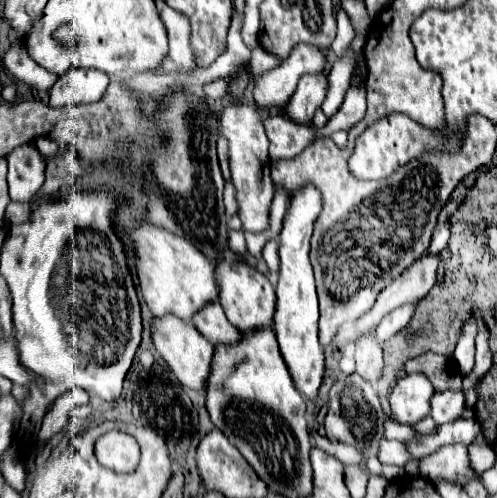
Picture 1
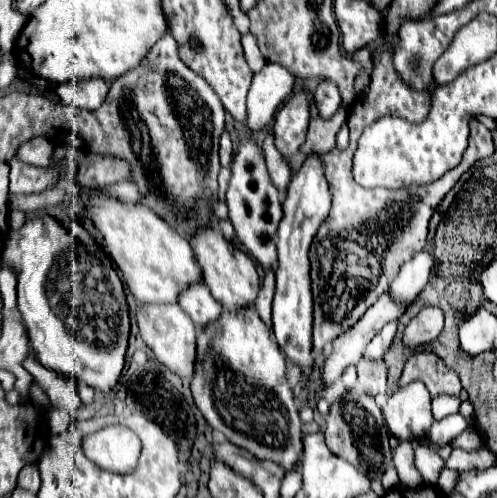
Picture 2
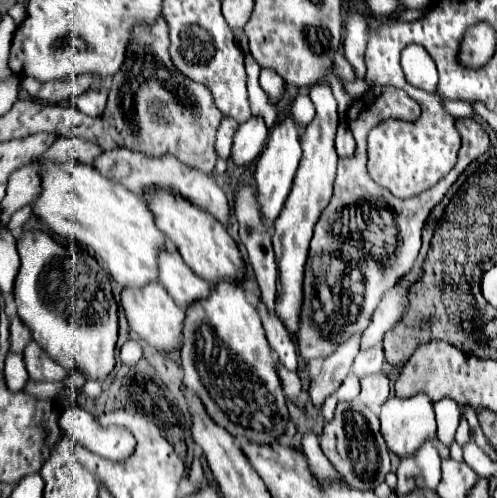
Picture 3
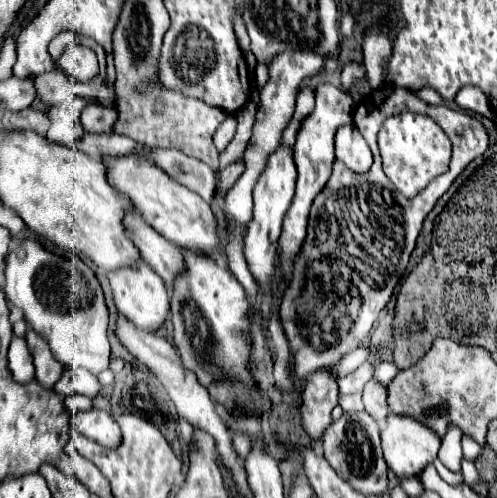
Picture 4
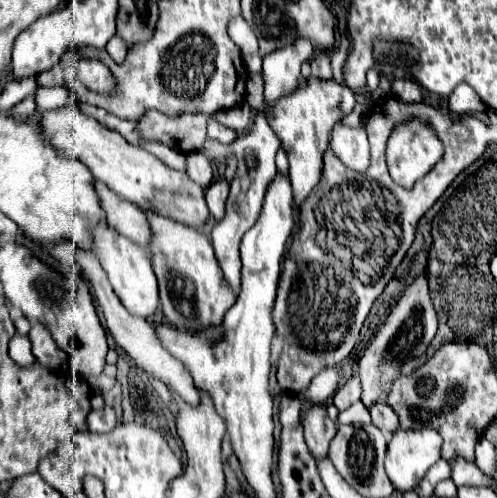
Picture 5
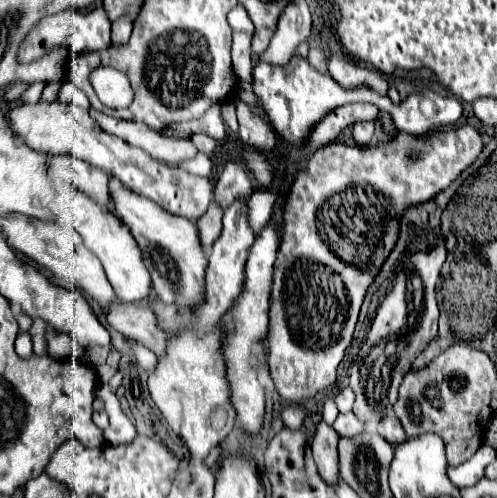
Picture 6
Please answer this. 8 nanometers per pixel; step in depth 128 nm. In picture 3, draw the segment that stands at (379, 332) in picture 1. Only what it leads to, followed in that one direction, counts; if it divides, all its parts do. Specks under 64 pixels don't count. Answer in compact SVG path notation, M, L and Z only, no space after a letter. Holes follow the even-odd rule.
M374 346L370 350L364 350L354 360L354 374L356 376L360 374L358 378L376 374L376 372L382 370L382 362L384 362L384 350L382 350L382 346Z

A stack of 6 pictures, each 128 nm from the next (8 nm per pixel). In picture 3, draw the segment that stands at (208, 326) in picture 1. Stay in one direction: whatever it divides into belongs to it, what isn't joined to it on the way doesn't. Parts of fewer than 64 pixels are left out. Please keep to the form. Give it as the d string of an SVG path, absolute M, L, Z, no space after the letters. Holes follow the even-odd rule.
M176 250L160 252L160 284L166 292L176 300L180 308L186 308L190 302L206 298L210 284L196 276L192 268L188 268L182 256Z

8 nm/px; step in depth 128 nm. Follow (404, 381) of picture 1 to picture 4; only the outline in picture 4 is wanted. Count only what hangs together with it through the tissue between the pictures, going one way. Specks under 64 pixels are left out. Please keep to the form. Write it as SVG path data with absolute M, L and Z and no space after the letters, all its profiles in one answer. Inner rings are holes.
M390 414L386 420L386 426L382 430L382 450L384 450L384 460L386 460L388 468L398 478L412 478L438 458L440 438L436 436L436 432L432 432L430 428L422 426L420 422L408 418L408 416L392 416Z

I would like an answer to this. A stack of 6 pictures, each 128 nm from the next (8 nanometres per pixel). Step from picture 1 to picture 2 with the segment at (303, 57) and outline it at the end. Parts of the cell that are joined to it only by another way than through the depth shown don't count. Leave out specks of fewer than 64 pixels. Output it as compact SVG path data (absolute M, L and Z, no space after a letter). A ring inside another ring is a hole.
M266 64L258 74L254 74L252 88L248 92L248 120L246 130L250 134L264 130L276 108L292 94L294 76L280 64Z

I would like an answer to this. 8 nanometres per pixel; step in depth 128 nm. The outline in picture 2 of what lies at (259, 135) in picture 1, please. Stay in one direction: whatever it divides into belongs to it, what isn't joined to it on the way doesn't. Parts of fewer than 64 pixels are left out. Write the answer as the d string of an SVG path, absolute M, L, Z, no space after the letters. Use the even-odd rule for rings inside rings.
M246 136L238 148L238 154L232 162L232 178L226 192L226 204L230 208L230 220L236 230L236 238L246 246L246 250L256 258L256 262L262 266L264 272L274 270L278 264L276 256L276 230L278 222L282 218L282 202L278 188L272 184L264 154L256 146L252 136Z

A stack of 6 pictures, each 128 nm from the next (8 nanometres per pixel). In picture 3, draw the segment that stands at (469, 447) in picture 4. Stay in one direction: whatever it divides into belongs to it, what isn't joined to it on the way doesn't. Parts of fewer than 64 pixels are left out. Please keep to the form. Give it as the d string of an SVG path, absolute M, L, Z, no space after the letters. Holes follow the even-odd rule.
M462 416L455 434L455 441L460 444L460 448L464 448L464 446L468 444L468 440L472 440L472 432L470 430L468 421Z

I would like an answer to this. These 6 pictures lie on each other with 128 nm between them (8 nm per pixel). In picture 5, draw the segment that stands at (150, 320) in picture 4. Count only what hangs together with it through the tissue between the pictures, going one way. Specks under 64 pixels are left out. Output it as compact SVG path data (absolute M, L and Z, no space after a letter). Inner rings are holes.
M106 222L100 224L100 228L92 228L92 236L96 236L96 258L100 260L102 268L108 274L108 280L120 298L120 302L126 306L128 312L134 316L148 318L156 312L160 300L158 300L158 284L156 276L152 272L152 262L150 256L144 248L132 244L132 240L120 236L116 230L112 230Z

